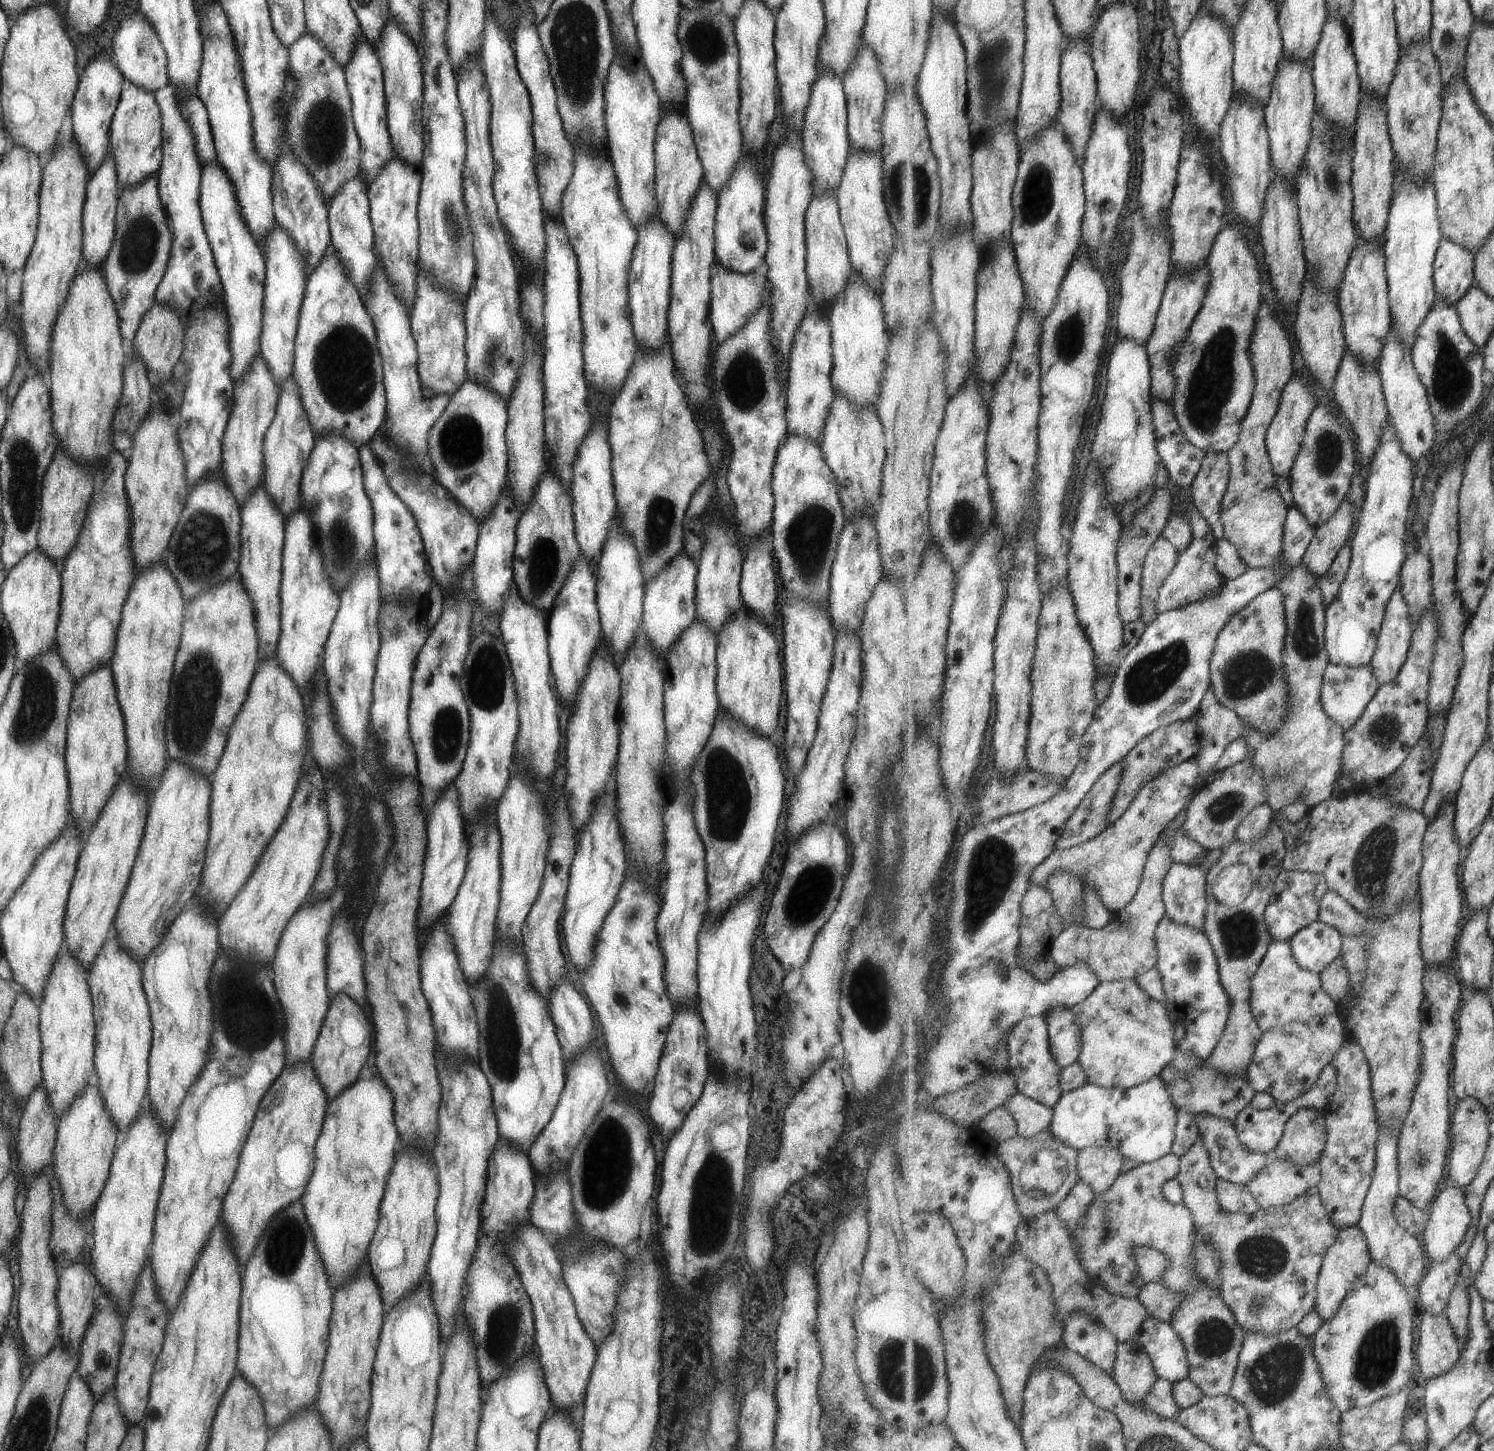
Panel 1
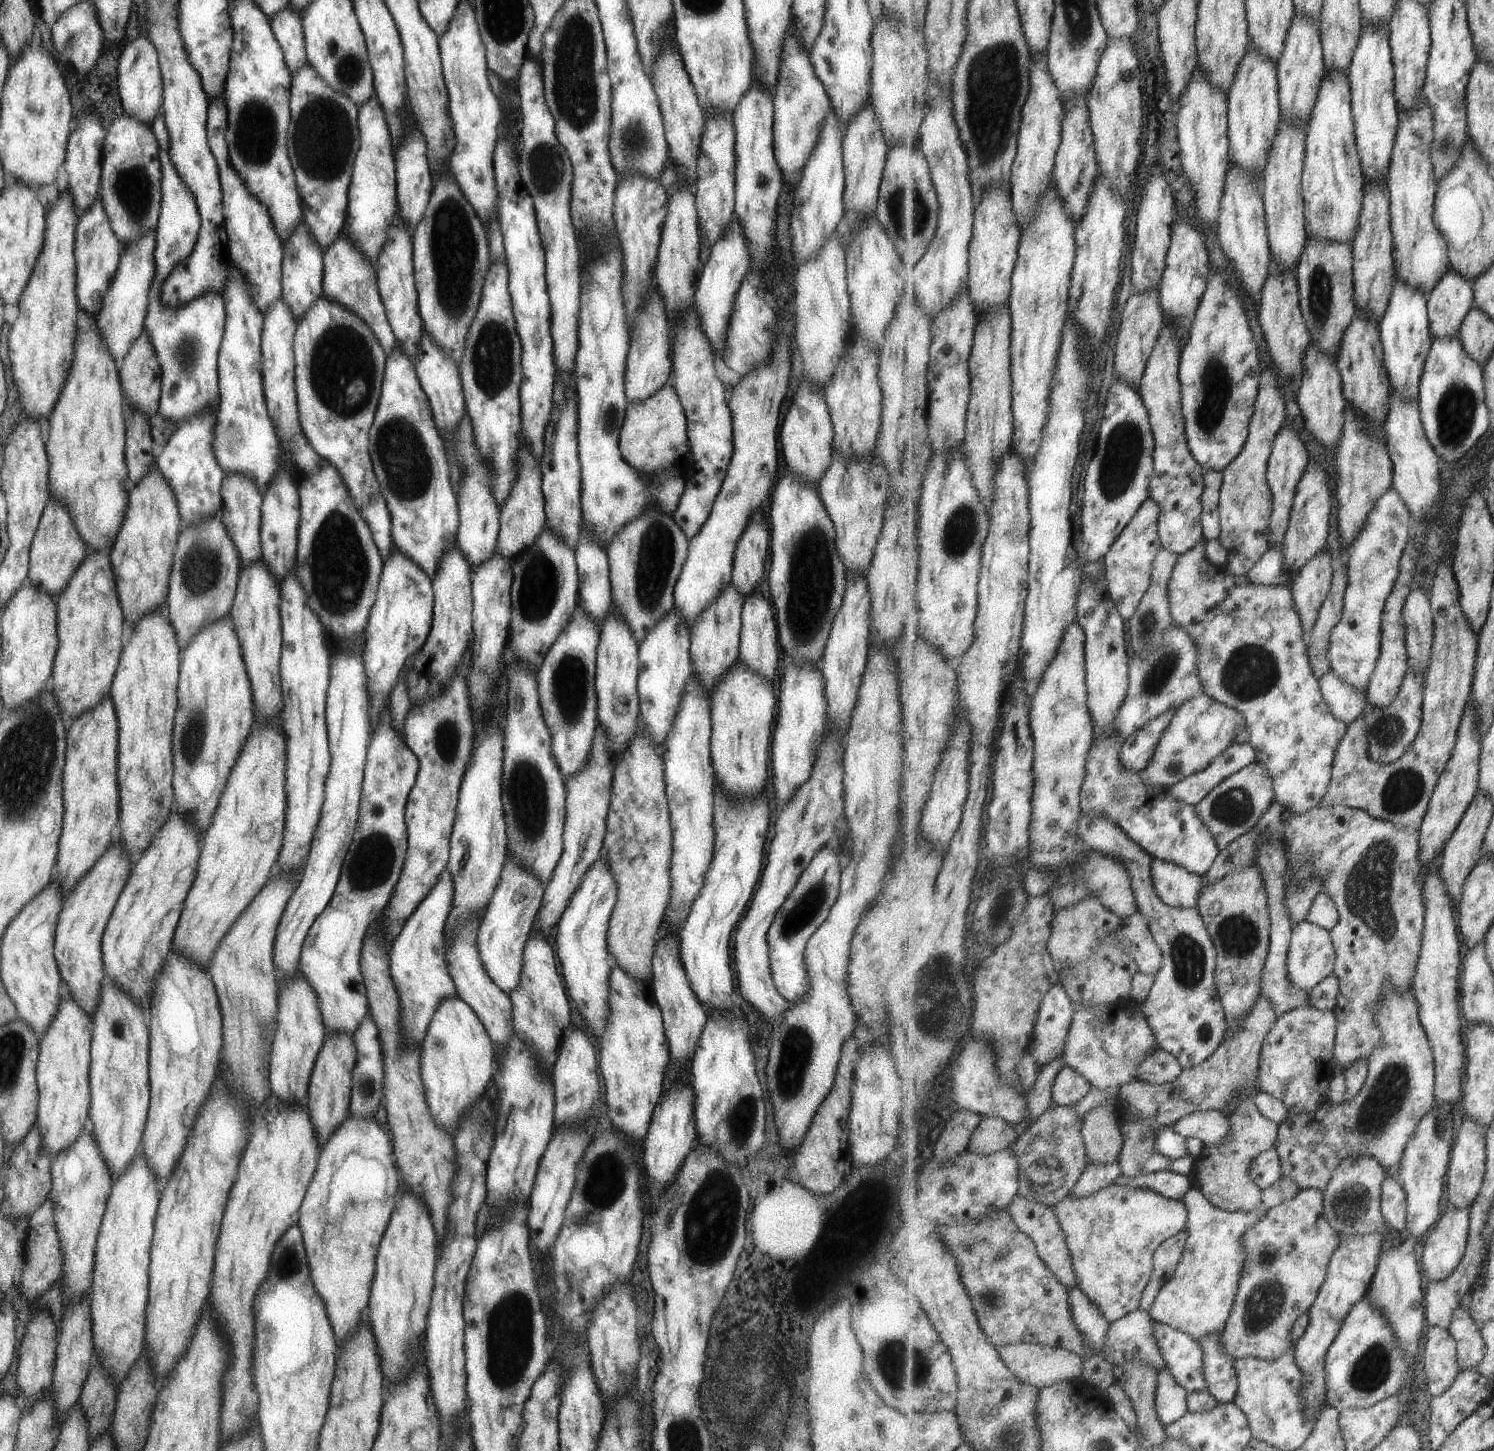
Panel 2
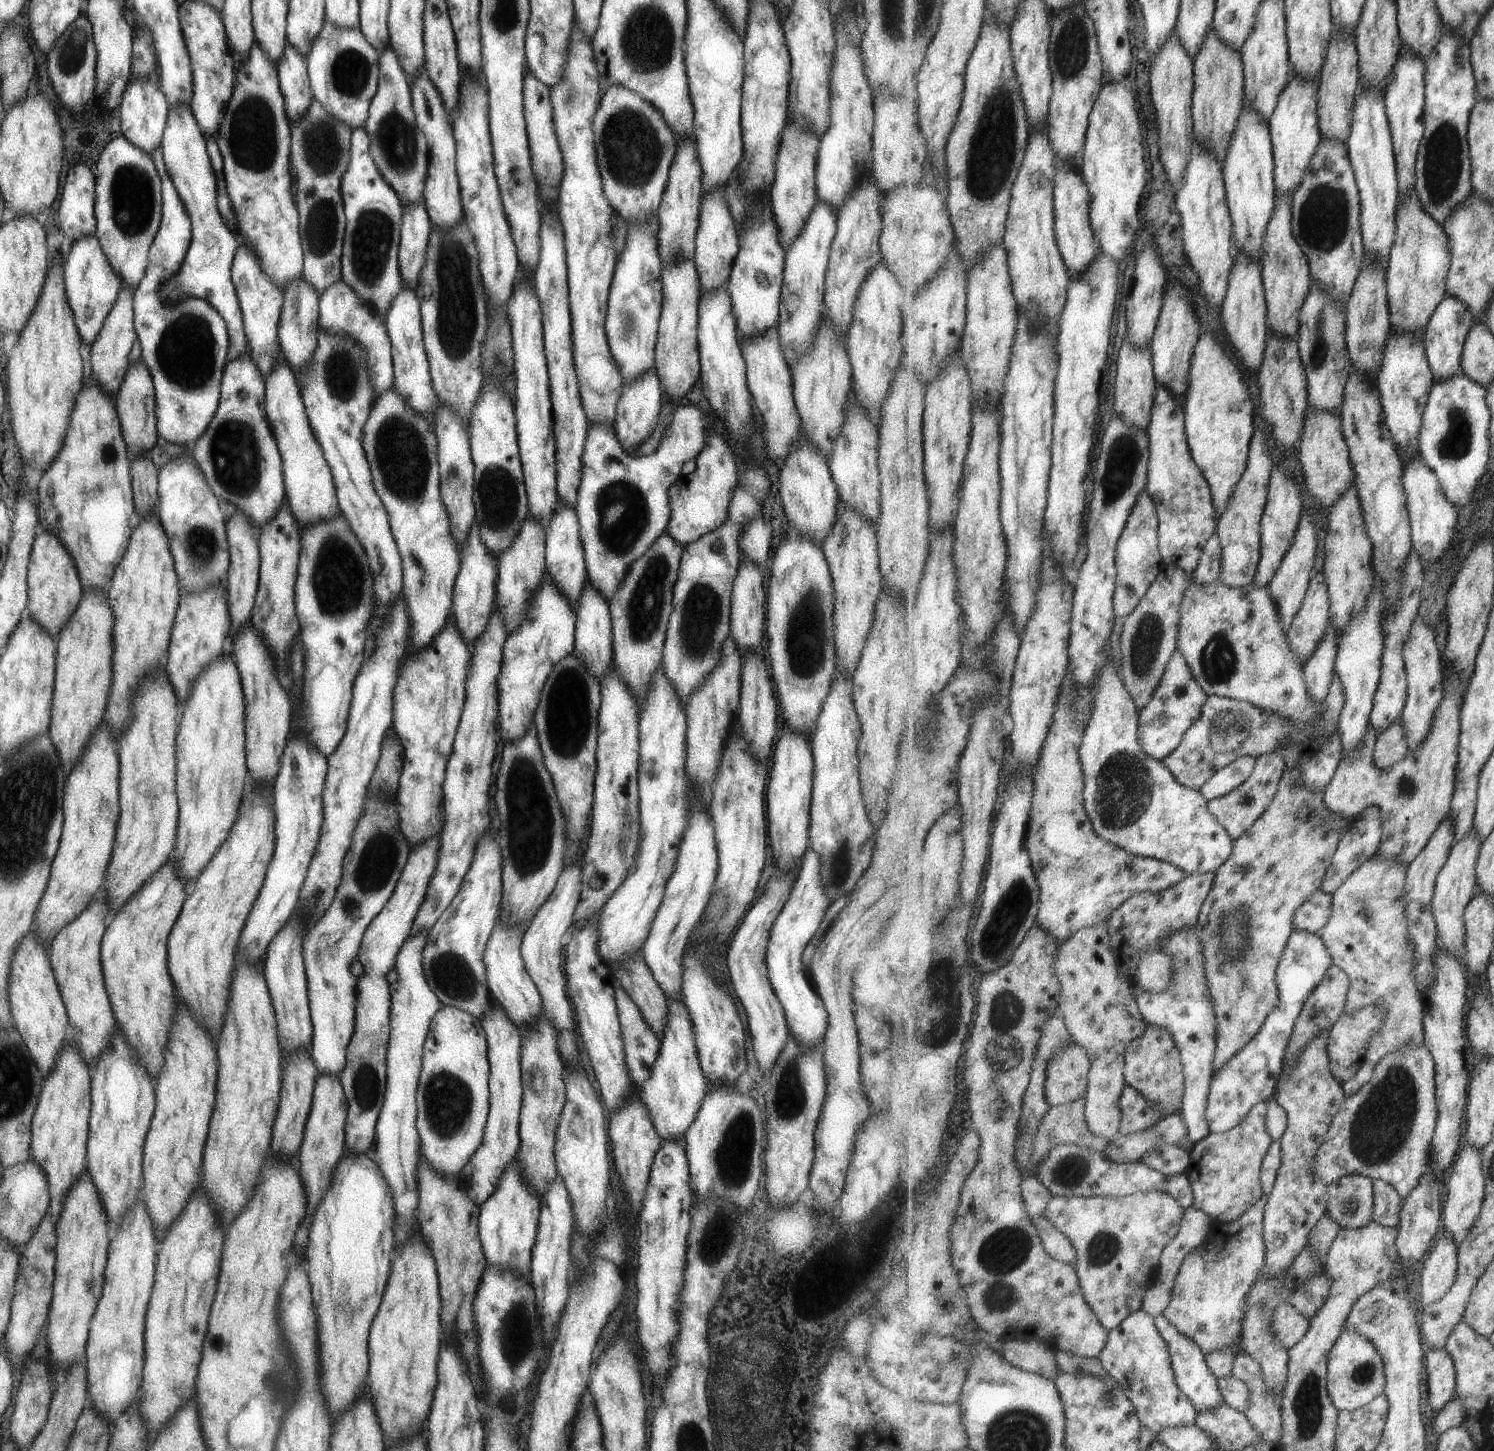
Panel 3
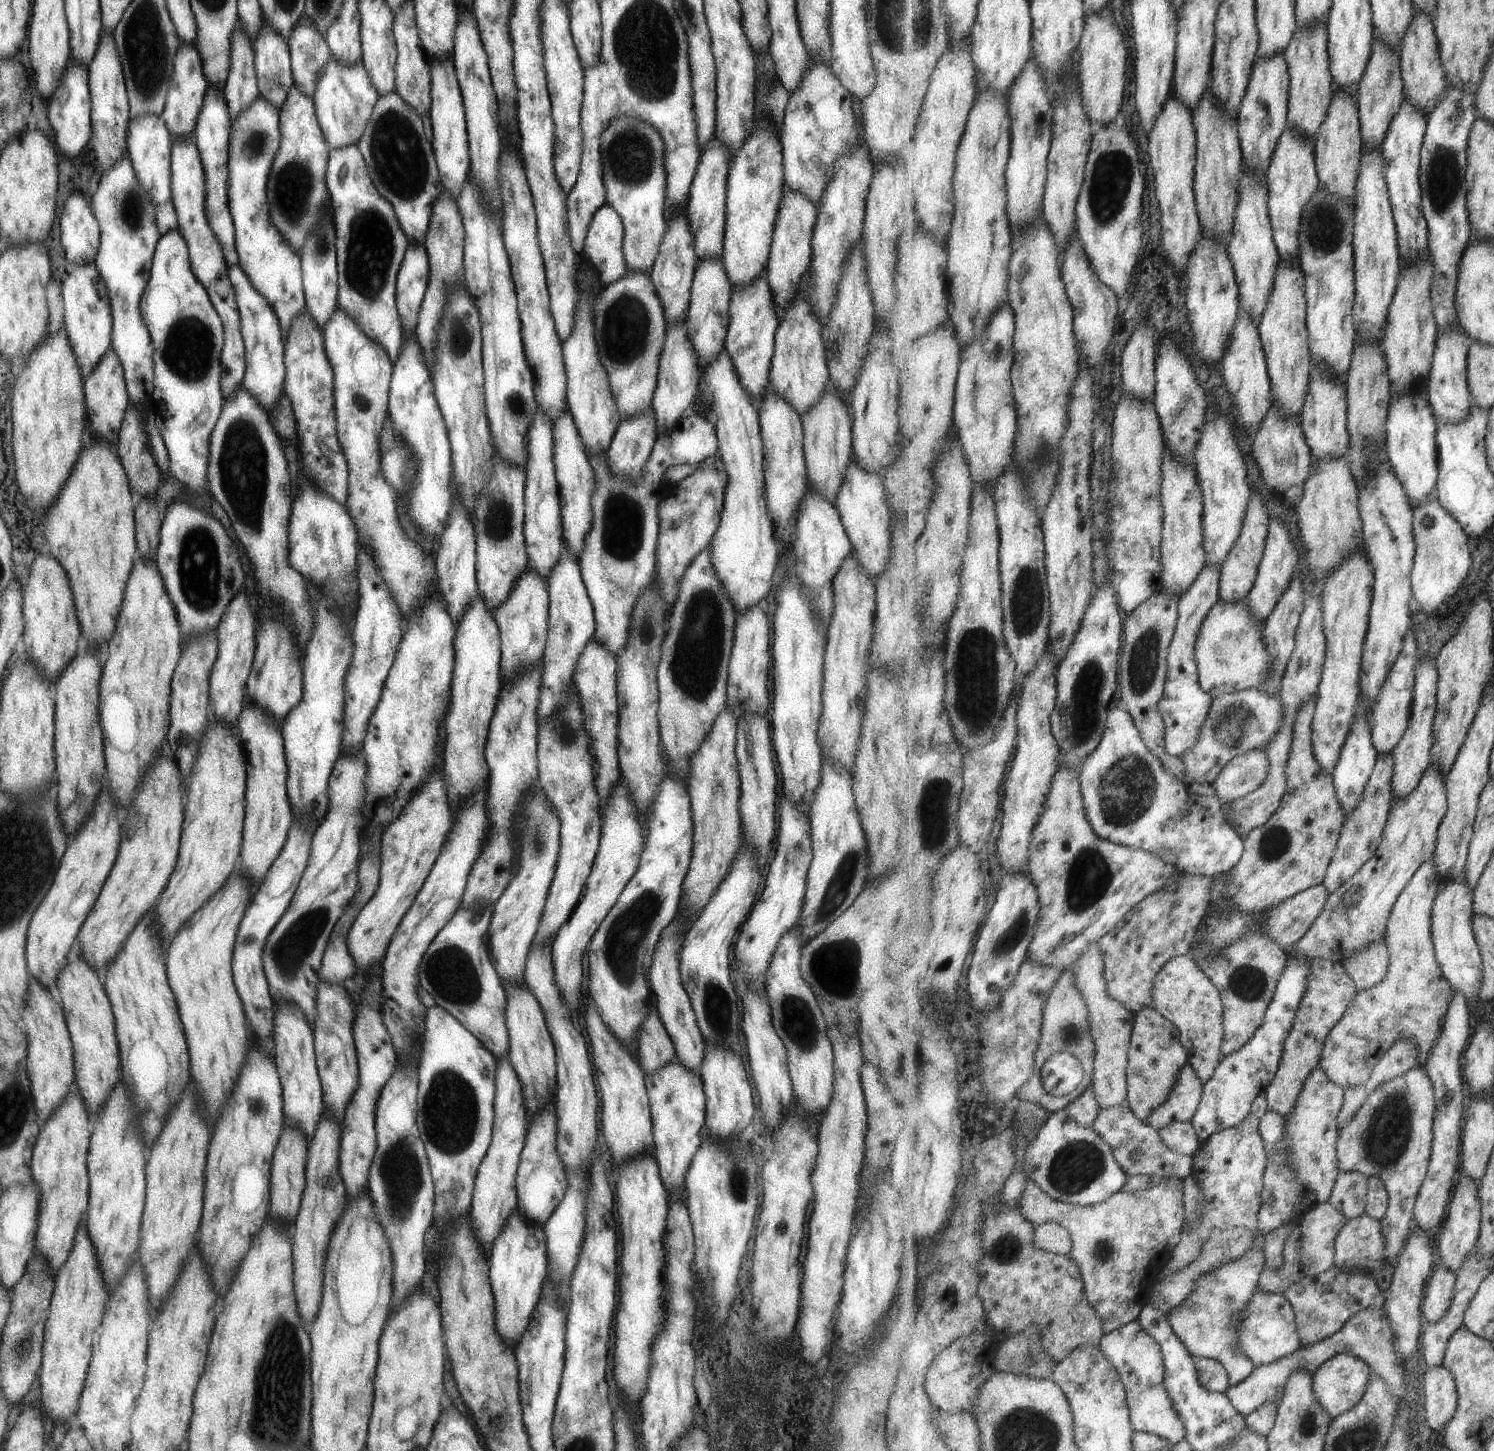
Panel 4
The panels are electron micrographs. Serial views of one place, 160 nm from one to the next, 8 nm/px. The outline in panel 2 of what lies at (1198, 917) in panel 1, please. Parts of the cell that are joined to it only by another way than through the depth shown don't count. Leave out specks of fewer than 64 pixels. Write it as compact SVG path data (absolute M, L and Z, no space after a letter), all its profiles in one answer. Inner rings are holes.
M1155 859L1153 885L1157 895L1173 908L1198 909L1203 877L1173 862Z

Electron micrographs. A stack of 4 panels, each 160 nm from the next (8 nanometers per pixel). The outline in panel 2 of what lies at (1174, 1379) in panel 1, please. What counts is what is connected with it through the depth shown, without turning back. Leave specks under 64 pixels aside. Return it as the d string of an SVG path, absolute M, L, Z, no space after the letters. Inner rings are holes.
M1155 1321L1153 1330L1167 1368L1177 1383L1188 1392L1207 1390L1205 1354L1198 1342L1190 1335L1164 1323Z

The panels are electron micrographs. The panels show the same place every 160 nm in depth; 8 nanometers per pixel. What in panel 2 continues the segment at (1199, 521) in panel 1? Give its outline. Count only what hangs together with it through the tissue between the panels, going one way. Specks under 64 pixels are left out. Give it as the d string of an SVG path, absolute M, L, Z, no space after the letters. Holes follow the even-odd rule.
M1204 539L1201 544L1197 544L1193 550L1189 550L1187 554L1178 556L1178 564L1171 581L1169 582L1169 602L1171 604L1171 614L1177 626L1185 628L1193 638L1195 644L1199 646L1199 680L1203 684L1203 693L1213 700L1221 702L1226 706L1235 708L1239 714L1243 714L1243 720L1247 722L1247 734L1250 744L1253 746L1258 757L1258 762L1267 766L1271 778L1273 778L1273 786L1275 792L1275 802L1279 802L1285 810L1291 813L1307 813L1313 808L1320 807L1321 800L1327 795L1327 788L1332 780L1332 771L1334 770L1335 756L1338 753L1339 744L1346 737L1348 726L1343 724L1339 718L1335 718L1331 708L1327 706L1325 698L1323 698L1320 690L1319 679L1315 677L1311 669L1309 651L1305 642L1303 631L1303 622L1297 608L1295 608L1295 596L1286 586L1255 586L1247 576L1235 576L1229 572L1228 566L1213 566L1211 560L1207 558L1207 540Z

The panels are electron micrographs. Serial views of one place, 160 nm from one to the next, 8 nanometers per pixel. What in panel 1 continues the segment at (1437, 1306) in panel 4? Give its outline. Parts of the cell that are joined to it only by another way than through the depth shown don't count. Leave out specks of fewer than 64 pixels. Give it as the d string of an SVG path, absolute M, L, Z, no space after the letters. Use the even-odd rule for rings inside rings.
M1446 1181L1445 1188L1434 1200L1423 1240L1433 1262L1446 1261L1465 1240L1472 1221L1466 1197L1465 1190Z

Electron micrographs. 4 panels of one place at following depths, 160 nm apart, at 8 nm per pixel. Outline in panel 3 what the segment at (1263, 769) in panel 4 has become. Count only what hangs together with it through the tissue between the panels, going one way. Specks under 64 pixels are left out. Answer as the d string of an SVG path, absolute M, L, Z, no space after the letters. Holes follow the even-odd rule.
M1242 756L1218 770L1205 786L1200 788L1203 796L1210 802L1238 789L1254 773L1257 758Z

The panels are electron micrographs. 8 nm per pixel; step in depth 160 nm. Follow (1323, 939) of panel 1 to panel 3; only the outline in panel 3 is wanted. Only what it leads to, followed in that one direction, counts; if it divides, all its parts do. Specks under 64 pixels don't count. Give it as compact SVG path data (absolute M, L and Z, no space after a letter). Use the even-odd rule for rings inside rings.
M1295 931L1278 967L1278 1001L1266 1018L1266 1023L1259 1029L1254 1039L1245 1045L1222 1069L1214 1072L1210 1082L1206 1117L1209 1132L1226 1133L1241 1124L1254 1106L1267 1102L1274 1096L1278 1081L1282 1076L1286 1051L1294 1028L1307 999L1320 985L1327 970L1333 965L1324 941L1306 931Z

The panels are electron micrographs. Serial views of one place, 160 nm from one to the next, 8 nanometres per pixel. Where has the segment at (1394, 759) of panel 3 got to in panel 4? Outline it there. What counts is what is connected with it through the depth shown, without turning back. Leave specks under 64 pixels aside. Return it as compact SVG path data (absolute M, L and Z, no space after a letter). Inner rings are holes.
M1394 756L1378 759L1371 775L1370 784L1366 786L1366 792L1358 809L1349 816L1349 820L1343 825L1338 848L1335 849L1330 868L1324 878L1324 885L1330 894L1337 893L1347 881L1355 876L1378 853L1382 845L1387 819L1392 809L1392 778L1394 777Z

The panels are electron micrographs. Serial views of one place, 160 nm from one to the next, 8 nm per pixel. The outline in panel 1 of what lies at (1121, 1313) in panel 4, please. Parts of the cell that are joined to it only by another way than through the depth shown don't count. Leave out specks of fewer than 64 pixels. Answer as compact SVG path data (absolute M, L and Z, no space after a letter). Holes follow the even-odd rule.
M1172 1152L1158 1161L1121 1173L1106 1193L1094 1198L1078 1229L1074 1230L1075 1248L1086 1273L1120 1297L1138 1298L1142 1292L1143 1284L1137 1282L1140 1270L1134 1253L1136 1247L1153 1247L1169 1256L1172 1264L1161 1282L1182 1294L1182 1304L1171 1324L1186 1346L1189 1378L1207 1396L1229 1395L1247 1332L1237 1322L1221 1292L1217 1294L1193 1274L1194 1214L1187 1205L1172 1203L1163 1192L1166 1182L1177 1178L1181 1169L1180 1156Z

